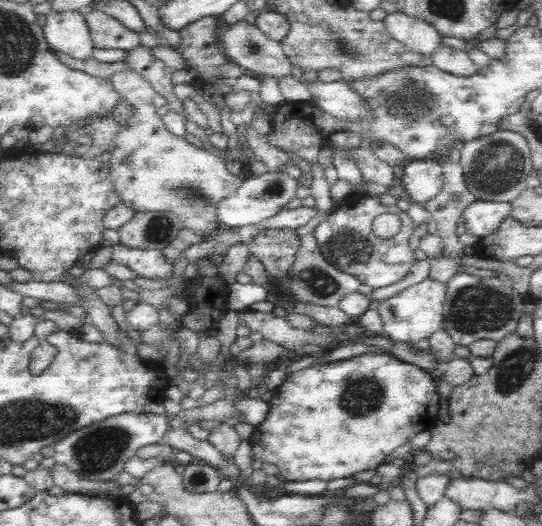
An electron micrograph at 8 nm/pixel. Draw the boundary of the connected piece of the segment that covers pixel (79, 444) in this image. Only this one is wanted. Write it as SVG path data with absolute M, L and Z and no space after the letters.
M175 385L168 387L166 398L161 402L166 408L165 414L156 413L122 413L108 417L100 423L94 423L88 427L69 433L52 445L53 458L56 462L65 465L68 469L90 481L108 481L114 475L123 471L124 462L141 447L150 444L158 444L169 429L168 422L181 412L182 393Z

